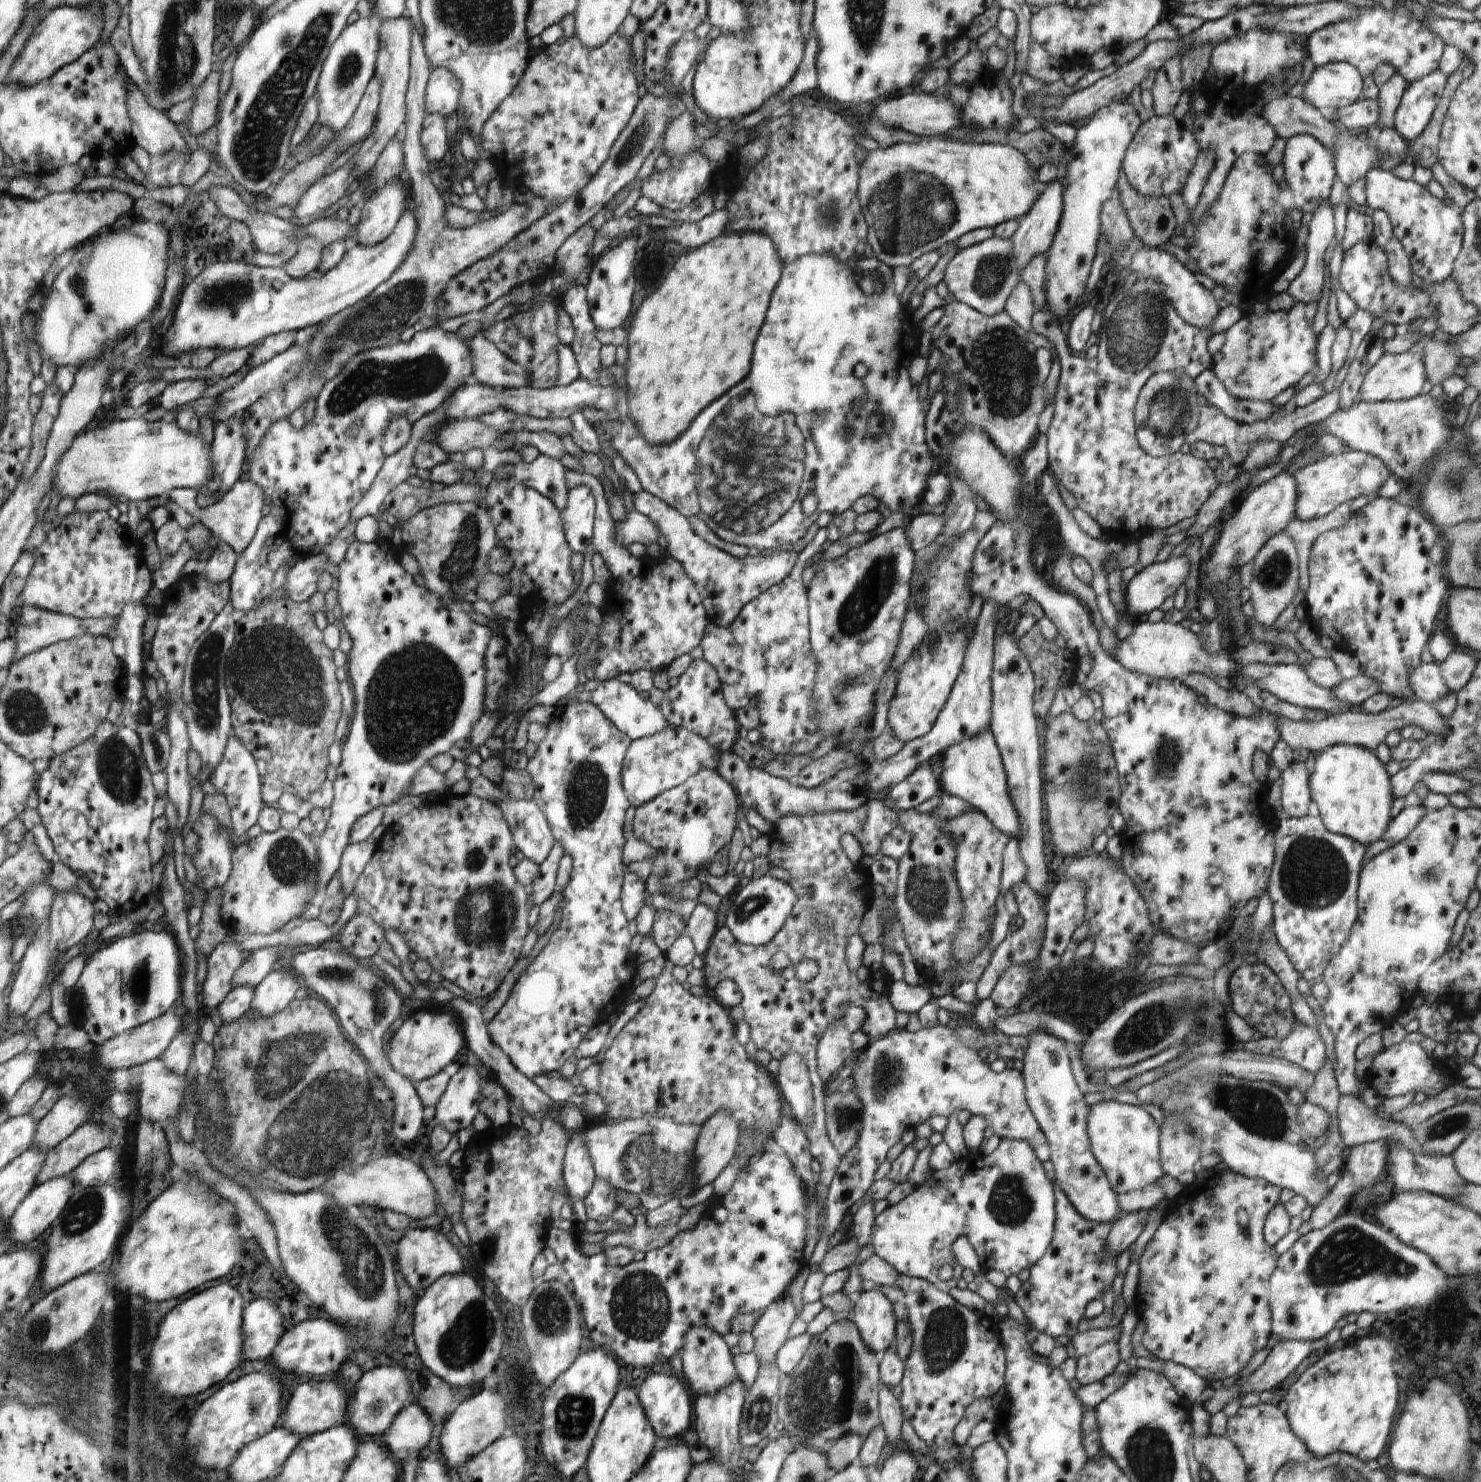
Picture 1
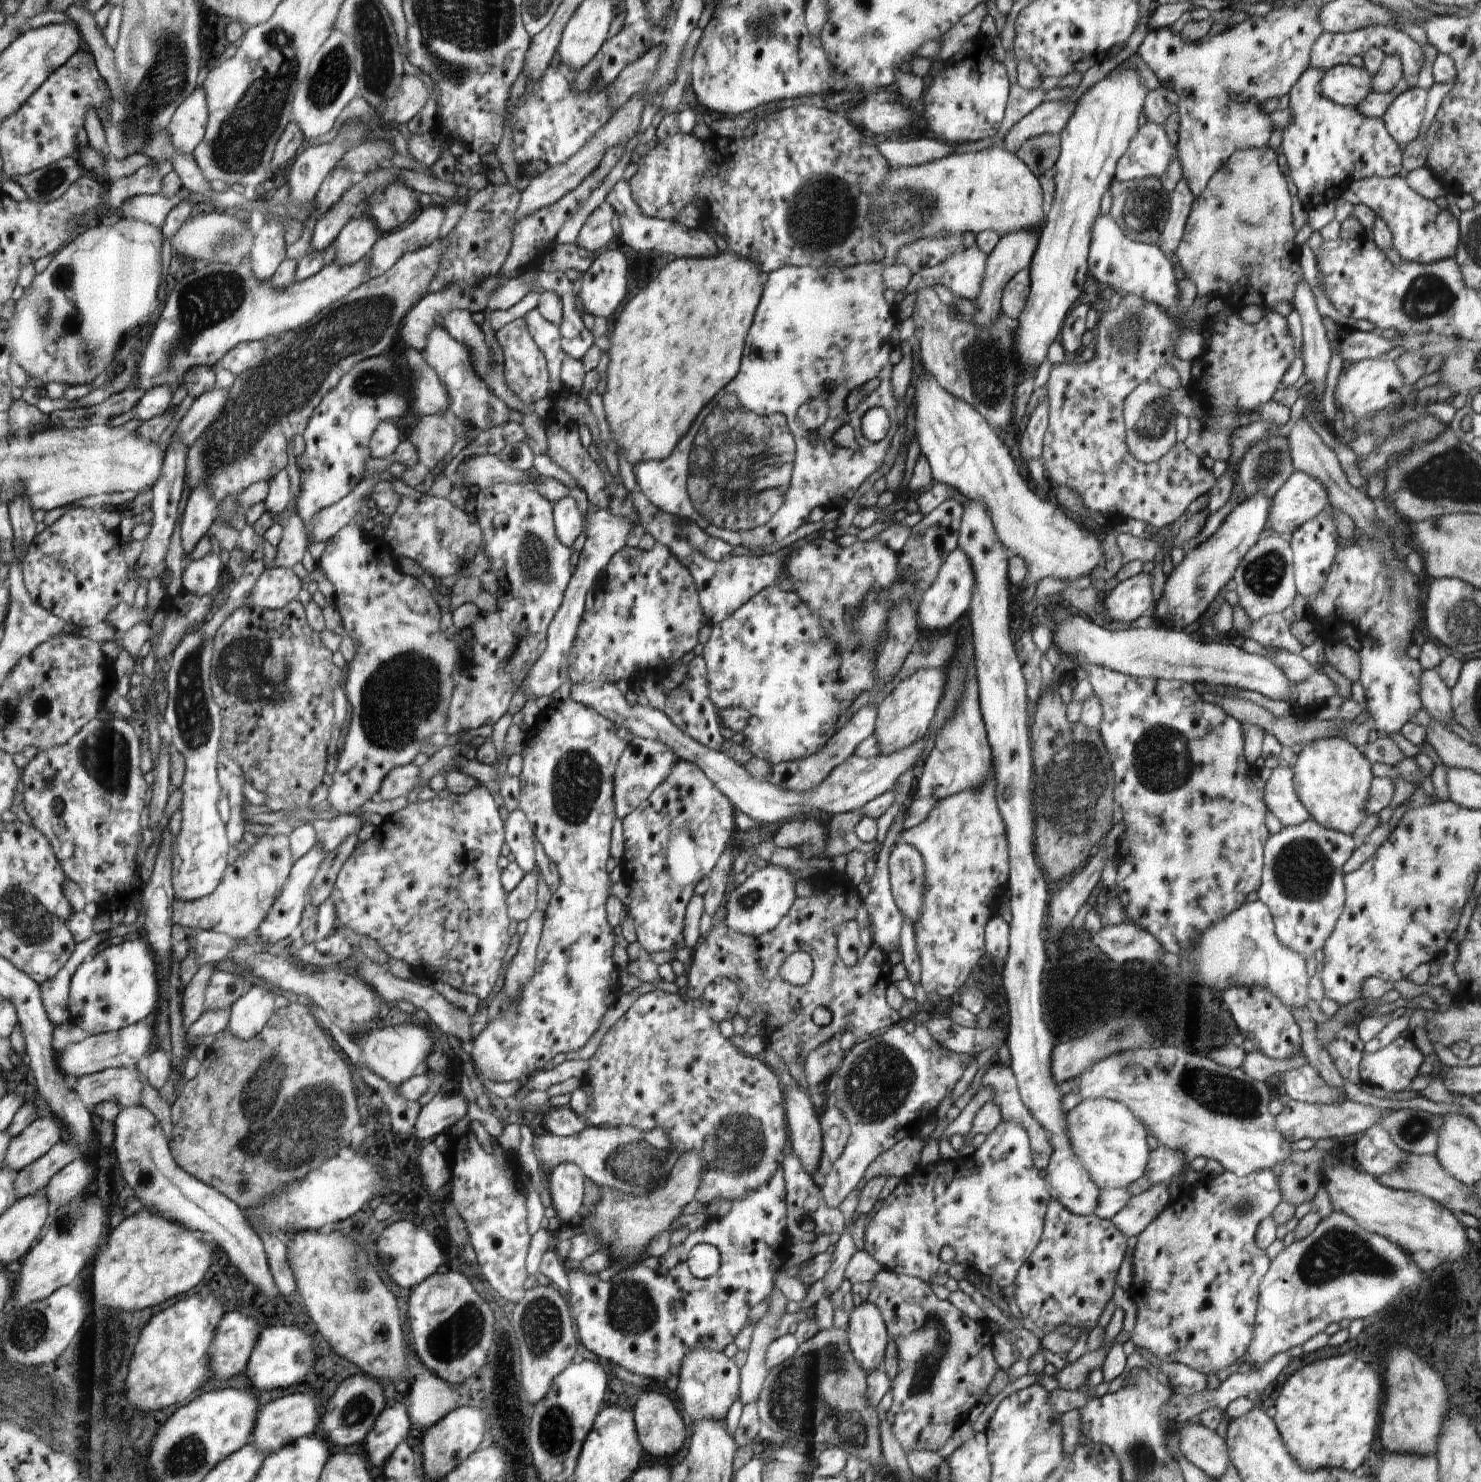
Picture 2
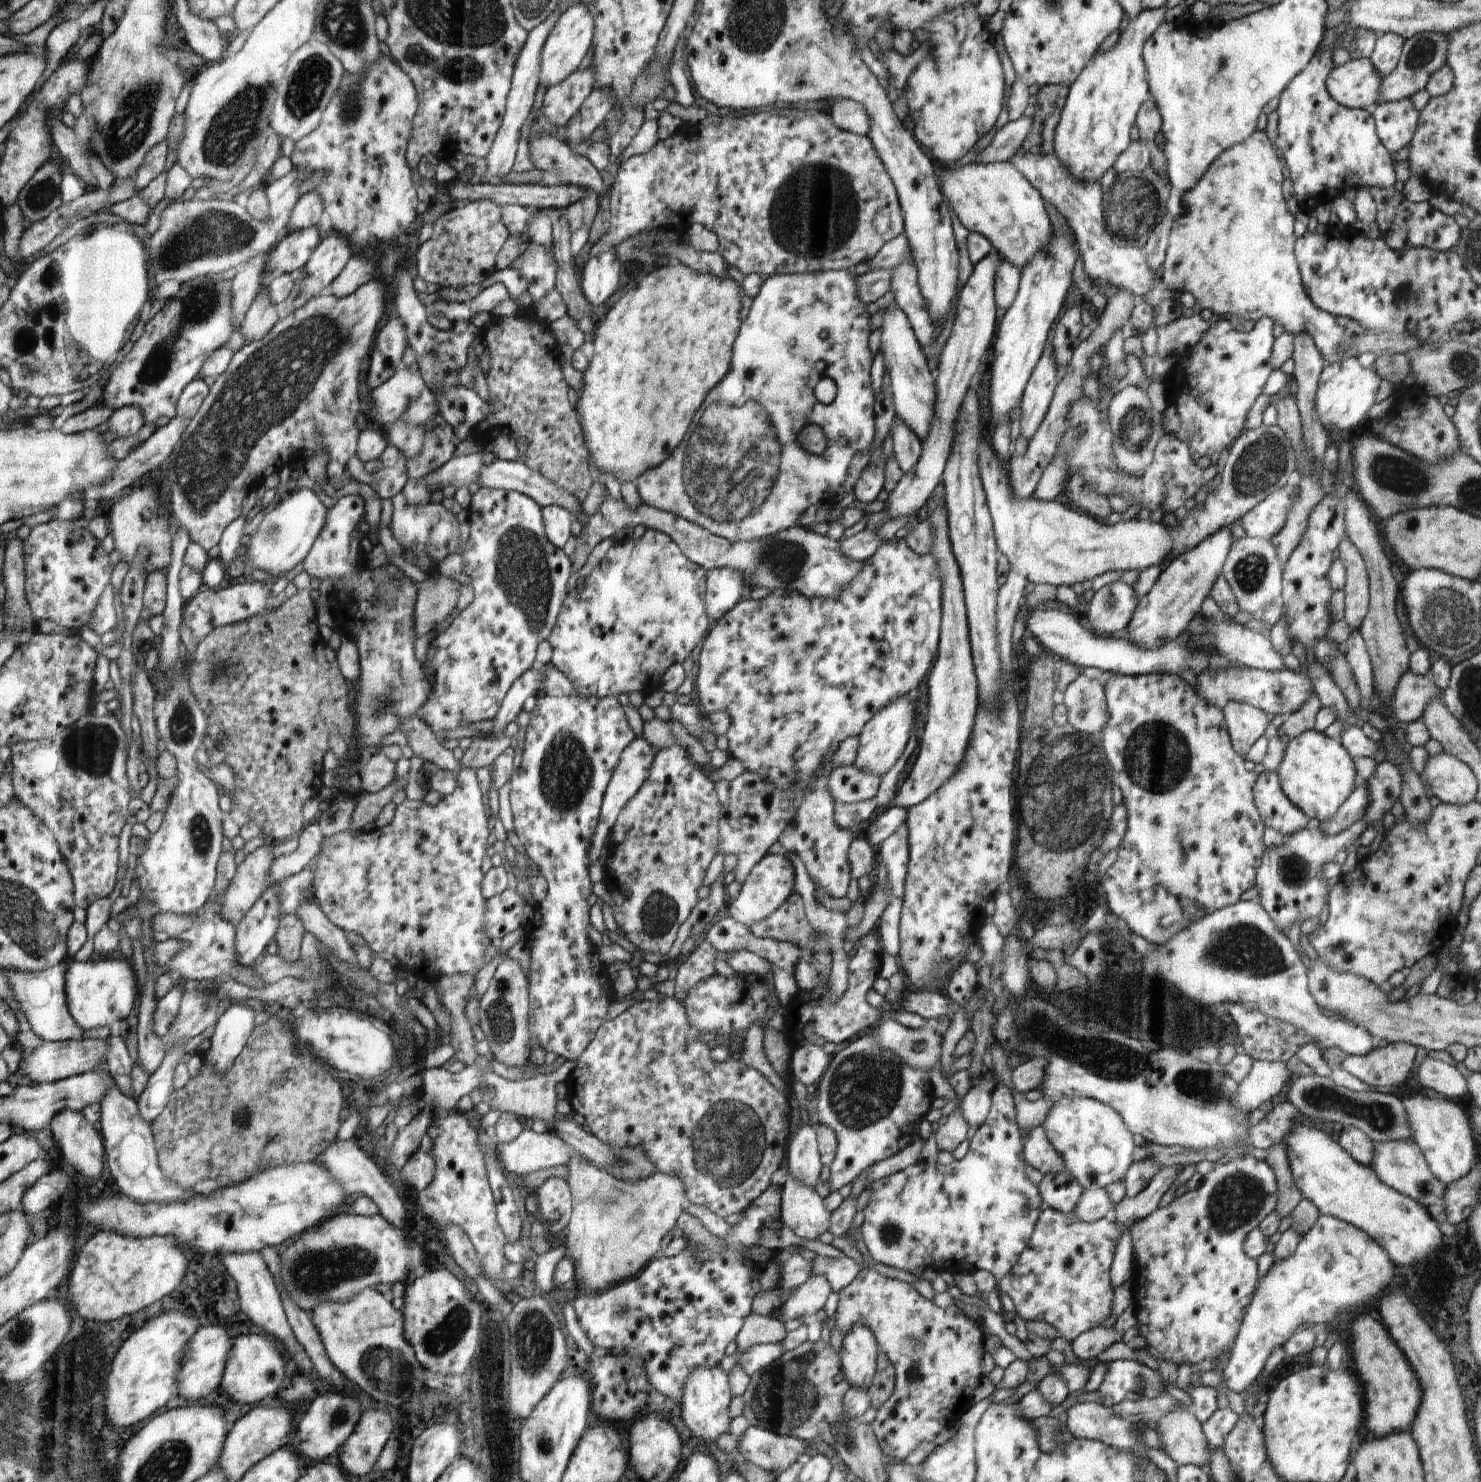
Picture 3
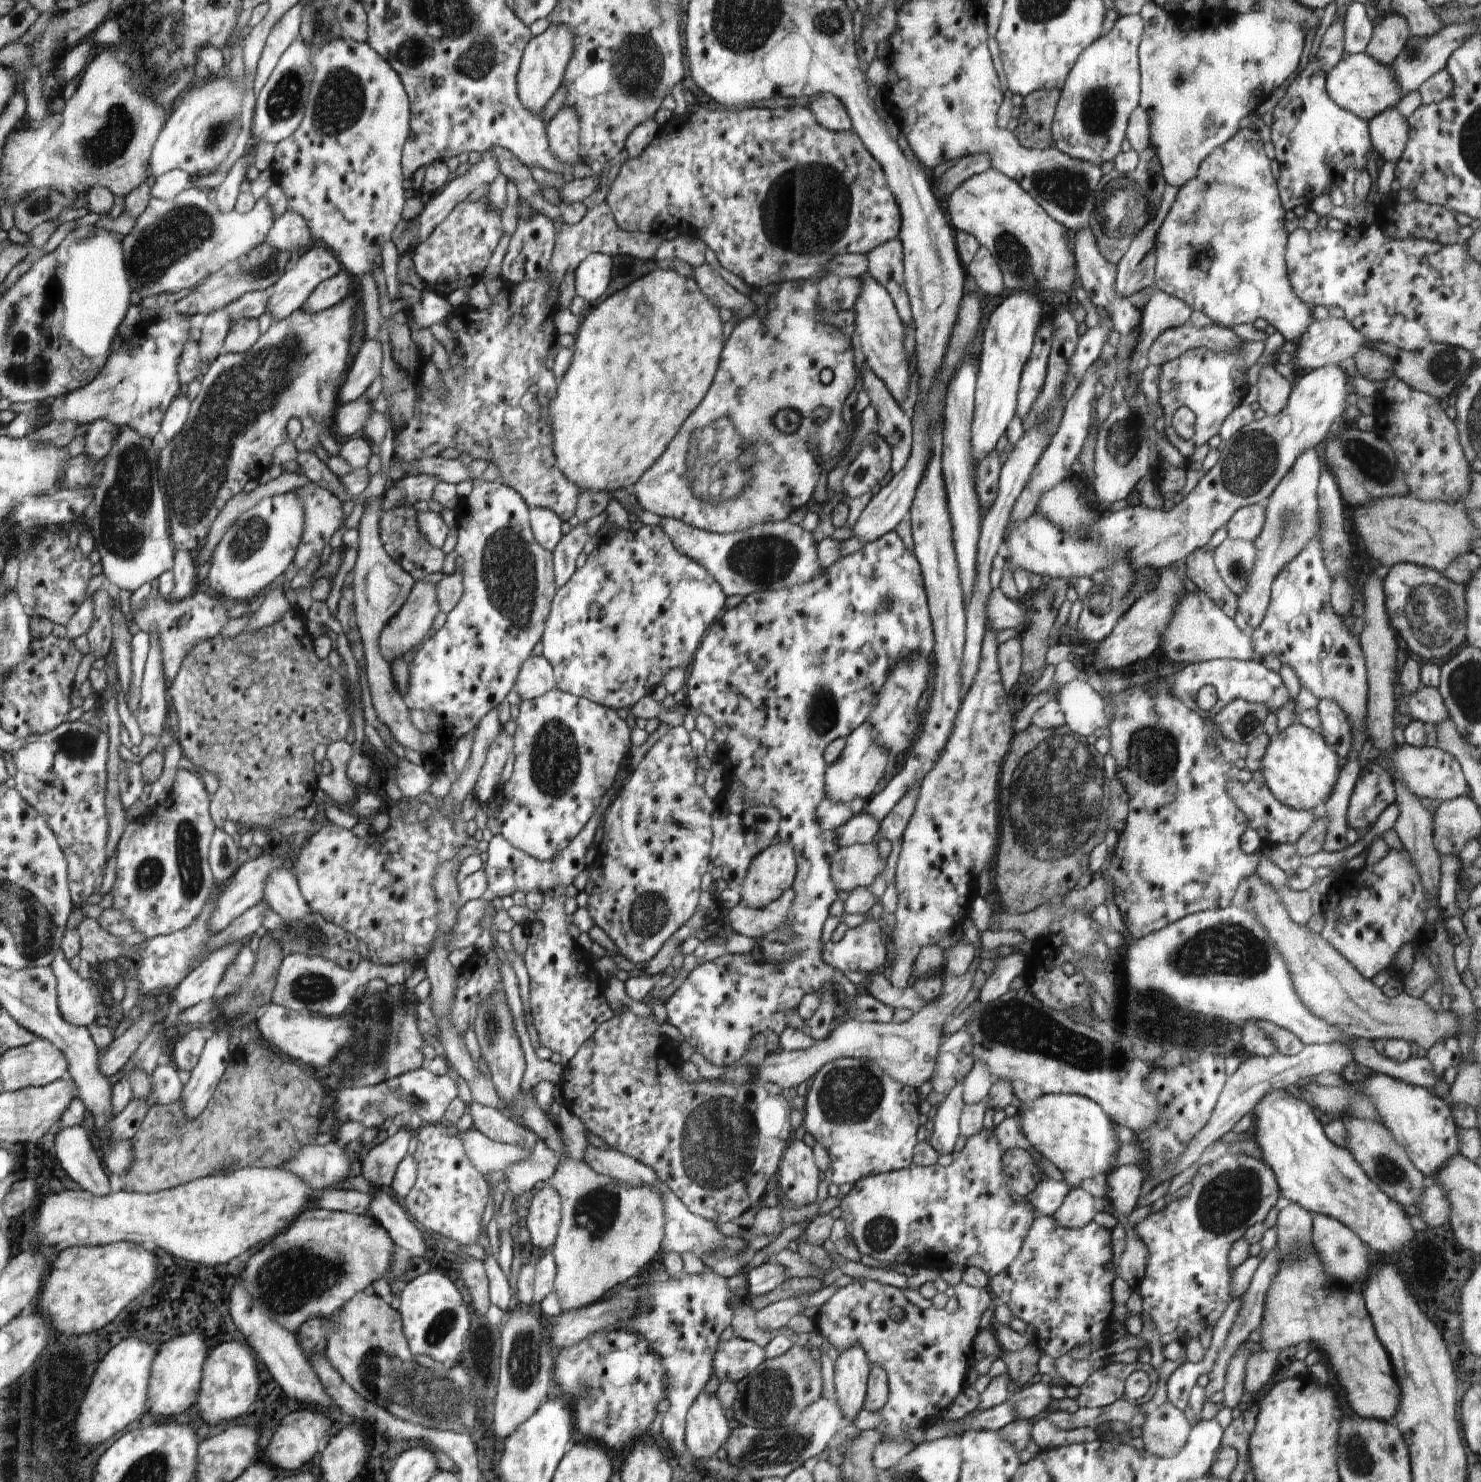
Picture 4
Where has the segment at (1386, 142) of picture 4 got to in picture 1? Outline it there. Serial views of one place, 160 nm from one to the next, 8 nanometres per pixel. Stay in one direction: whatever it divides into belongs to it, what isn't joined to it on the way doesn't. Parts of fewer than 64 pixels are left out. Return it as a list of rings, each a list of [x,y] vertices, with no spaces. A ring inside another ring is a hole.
[[[1436,69],[1406,87],[1393,116],[1393,128],[1405,141],[1414,142],[1428,126],[1432,112],[1446,86],[1447,78],[1443,72]]]

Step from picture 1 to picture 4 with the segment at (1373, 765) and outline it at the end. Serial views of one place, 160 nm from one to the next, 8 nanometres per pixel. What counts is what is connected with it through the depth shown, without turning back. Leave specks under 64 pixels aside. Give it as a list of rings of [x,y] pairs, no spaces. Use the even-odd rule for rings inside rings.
[[[1292,723],[1270,738],[1259,769],[1276,800],[1296,810],[1319,812],[1340,774],[1338,759],[1339,756],[1326,744],[1320,731],[1310,730],[1302,723]]]

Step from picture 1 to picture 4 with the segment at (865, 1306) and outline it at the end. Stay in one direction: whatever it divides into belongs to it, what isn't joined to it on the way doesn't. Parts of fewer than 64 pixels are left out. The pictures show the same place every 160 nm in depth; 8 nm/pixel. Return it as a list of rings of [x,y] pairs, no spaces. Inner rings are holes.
[[[860,1345],[841,1352],[835,1362],[834,1386],[837,1403],[850,1422],[854,1422],[864,1408],[871,1367]]]

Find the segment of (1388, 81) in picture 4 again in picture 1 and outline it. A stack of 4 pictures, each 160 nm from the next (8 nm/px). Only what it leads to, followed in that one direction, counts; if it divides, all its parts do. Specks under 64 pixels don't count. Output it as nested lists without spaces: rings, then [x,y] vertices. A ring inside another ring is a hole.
[[[1331,62],[1315,68],[1303,89],[1302,98],[1318,108],[1342,108],[1362,98],[1363,78],[1347,62]]]

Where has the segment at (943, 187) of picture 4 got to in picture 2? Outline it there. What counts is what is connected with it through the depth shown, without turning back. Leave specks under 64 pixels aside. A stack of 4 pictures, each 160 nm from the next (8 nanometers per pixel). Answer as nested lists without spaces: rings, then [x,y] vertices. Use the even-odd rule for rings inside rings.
[[[1060,101],[1040,103],[1008,131],[1002,148],[1016,154],[1020,146],[1028,139],[1044,133],[1059,135],[1067,125],[1076,103],[1077,101],[1068,104]]]

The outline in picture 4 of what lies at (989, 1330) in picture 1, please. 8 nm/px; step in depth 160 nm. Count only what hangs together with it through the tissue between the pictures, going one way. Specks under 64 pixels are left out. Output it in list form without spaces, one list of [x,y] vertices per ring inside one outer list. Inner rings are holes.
[[[860,1279],[860,1282],[840,1287],[818,1310],[814,1320],[816,1329],[831,1346],[841,1353],[860,1345],[871,1366],[878,1363],[886,1371],[888,1402],[878,1411],[881,1421],[876,1428],[886,1436],[883,1440],[906,1440],[906,1431],[925,1430],[929,1421],[942,1418],[956,1396],[966,1388],[964,1374],[973,1360],[973,1340],[978,1334],[982,1313],[993,1305],[993,1295],[988,1287],[971,1287],[960,1282],[955,1285],[955,1297],[959,1304],[956,1312],[947,1313],[944,1309],[932,1307],[920,1309],[911,1304],[899,1288]]]

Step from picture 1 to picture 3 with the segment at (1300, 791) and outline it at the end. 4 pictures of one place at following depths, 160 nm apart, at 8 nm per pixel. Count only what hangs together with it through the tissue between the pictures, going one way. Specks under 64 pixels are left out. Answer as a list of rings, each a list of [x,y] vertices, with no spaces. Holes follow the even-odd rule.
[[[1276,771],[1257,775],[1252,794],[1260,818],[1268,828],[1274,828],[1287,837],[1308,826],[1309,818],[1288,800]]]

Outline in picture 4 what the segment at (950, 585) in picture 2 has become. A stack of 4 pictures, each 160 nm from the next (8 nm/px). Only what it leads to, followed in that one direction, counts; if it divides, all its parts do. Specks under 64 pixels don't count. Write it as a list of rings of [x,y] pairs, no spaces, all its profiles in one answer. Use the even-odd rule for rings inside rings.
[[[896,531],[887,532],[874,542],[865,544],[858,551],[841,556],[836,562],[826,567],[823,570],[823,574],[816,575],[815,579],[811,578],[809,584],[804,583],[799,587],[794,586],[787,589],[781,588],[779,591],[767,590],[750,593],[736,607],[728,609],[724,613],[724,616],[720,617],[719,622],[714,624],[707,632],[702,648],[700,648],[700,656],[695,656],[695,662],[692,664],[692,668],[688,670],[688,677],[681,696],[688,697],[688,704],[690,704],[690,708],[694,714],[709,716],[714,721],[715,731],[713,740],[718,746],[716,754],[718,760],[725,762],[727,780],[732,783],[738,781],[743,786],[743,797],[752,805],[776,807],[780,811],[778,838],[781,841],[791,844],[798,861],[798,872],[795,876],[795,882],[791,886],[795,895],[789,910],[789,924],[784,924],[784,926],[778,928],[780,930],[787,928],[791,931],[792,939],[789,943],[784,944],[796,954],[787,961],[782,961],[778,964],[771,963],[767,959],[764,962],[758,962],[752,956],[752,953],[725,953],[691,970],[686,979],[684,979],[684,982],[682,982],[682,985],[664,1003],[667,1012],[666,1021],[676,1026],[685,1036],[686,1041],[689,1041],[694,1046],[694,1050],[698,1051],[710,1064],[718,1067],[732,1067],[738,1062],[739,1058],[742,1058],[748,1052],[748,1045],[755,1037],[758,1037],[758,1048],[766,1050],[767,1054],[778,1052],[782,1049],[780,1044],[778,1044],[778,1036],[786,1028],[786,1012],[797,1010],[805,994],[819,993],[824,985],[836,984],[840,988],[844,986],[842,984],[845,977],[843,972],[821,960],[821,948],[824,944],[821,937],[822,927],[824,921],[829,916],[828,910],[830,910],[830,905],[836,900],[838,893],[834,888],[834,883],[830,876],[830,857],[840,848],[836,844],[836,831],[820,828],[819,821],[815,817],[816,805],[825,798],[825,770],[828,764],[824,760],[823,752],[827,744],[840,737],[847,737],[856,727],[866,722],[867,716],[872,710],[872,705],[875,703],[875,696],[878,696],[887,674],[891,671],[892,667],[895,667],[896,661],[908,655],[924,655],[927,658],[930,652],[933,651],[934,643],[935,638],[928,610],[927,594],[923,590],[921,566],[918,564],[914,554],[910,554],[905,549],[904,543],[902,543],[902,539]],[[864,644],[870,646],[877,654],[875,662],[869,662],[864,653],[862,653]]]

